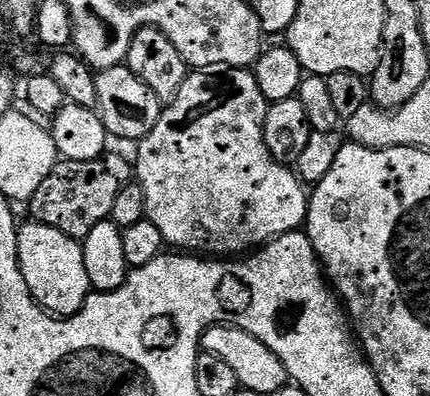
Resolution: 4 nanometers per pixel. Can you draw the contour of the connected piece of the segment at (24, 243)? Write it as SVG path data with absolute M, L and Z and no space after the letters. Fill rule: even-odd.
M27 221L19 227L19 264L29 285L29 293L44 311L56 316L76 315L83 308L93 288L89 281L89 272L85 269L83 244L78 239L61 233L44 223Z

